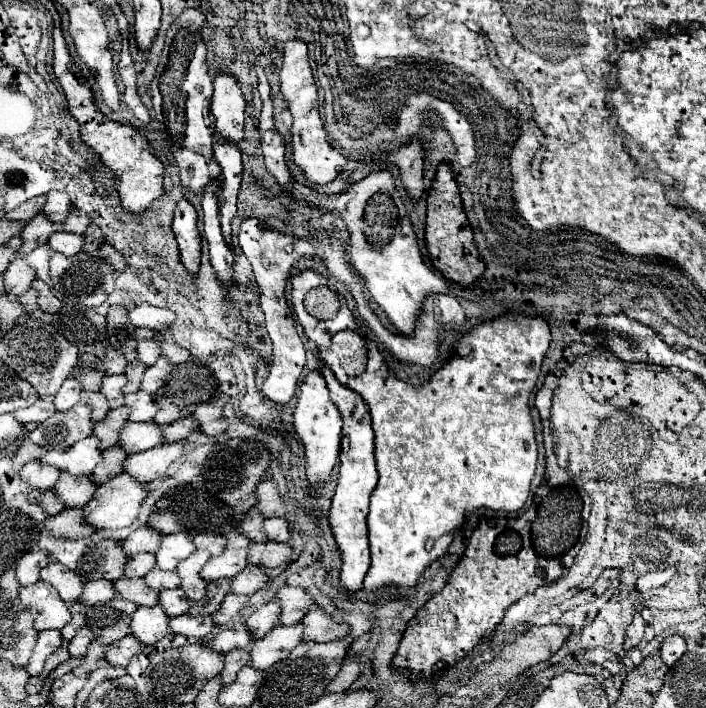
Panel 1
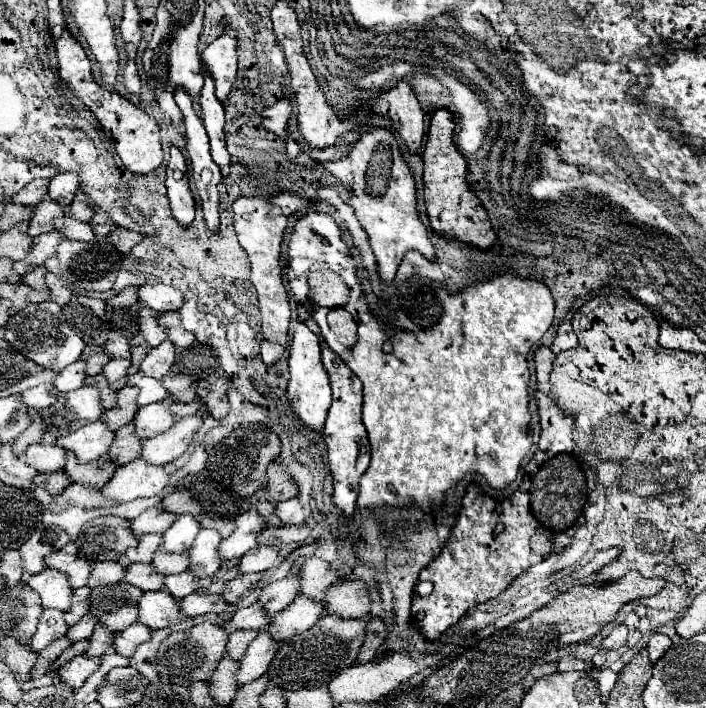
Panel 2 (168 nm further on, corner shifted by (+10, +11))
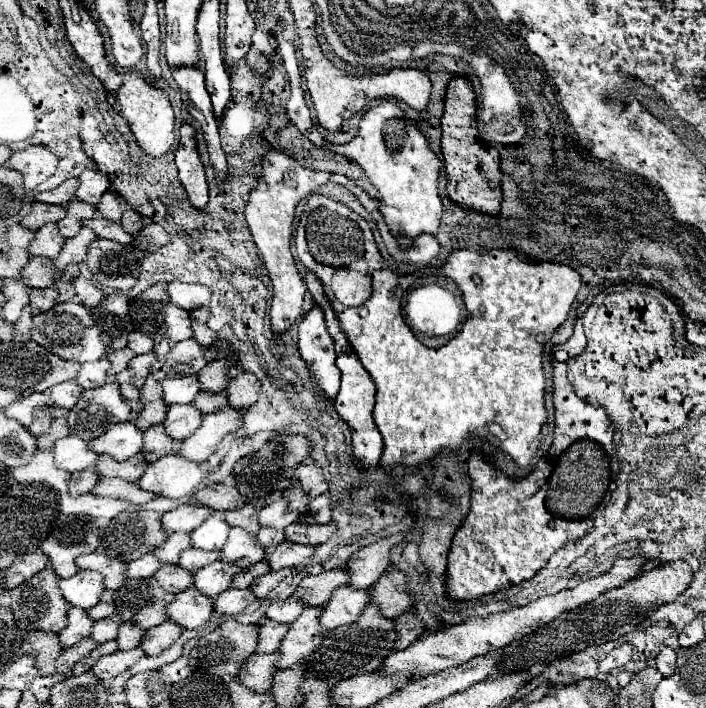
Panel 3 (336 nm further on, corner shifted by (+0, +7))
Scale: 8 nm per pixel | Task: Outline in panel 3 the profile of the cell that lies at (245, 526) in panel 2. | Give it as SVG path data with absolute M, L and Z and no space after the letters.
M284 498L262 508L258 512L258 522L262 524L262 530L258 532L258 544L262 544L264 548L274 548L282 544L286 540L284 536L286 526L296 520L298 520L298 512L290 510Z

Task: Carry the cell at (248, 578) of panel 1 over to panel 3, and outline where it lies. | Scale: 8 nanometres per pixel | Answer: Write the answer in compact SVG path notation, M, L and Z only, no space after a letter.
M282 542L268 554L268 564L272 570L282 570L290 566L300 566L314 554L314 546L306 544L294 544L294 542Z

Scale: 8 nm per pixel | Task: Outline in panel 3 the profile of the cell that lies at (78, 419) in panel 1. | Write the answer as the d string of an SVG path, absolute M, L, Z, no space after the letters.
M108 382L96 390L84 390L80 402L68 412L70 432L90 442L106 428L130 420L130 406L120 396L120 386Z

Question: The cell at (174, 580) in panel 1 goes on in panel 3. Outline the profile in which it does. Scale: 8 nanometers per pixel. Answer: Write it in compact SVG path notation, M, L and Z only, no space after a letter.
M190 548L190 550L186 550L186 552L180 554L180 562L178 562L178 566L182 566L182 568L194 572L194 570L206 566L206 564L216 562L216 560L220 560L218 552L206 552L206 550Z

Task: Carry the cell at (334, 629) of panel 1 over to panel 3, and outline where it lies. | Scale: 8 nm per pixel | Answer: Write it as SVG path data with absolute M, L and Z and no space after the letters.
M390 566L388 572L370 588L370 600L372 604L378 604L380 612L390 620L408 612L414 604L414 596L408 592L404 572L394 566Z

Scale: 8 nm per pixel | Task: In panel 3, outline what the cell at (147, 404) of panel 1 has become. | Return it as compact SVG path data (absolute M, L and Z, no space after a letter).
M186 376L186 378L166 378L162 382L164 388L164 400L168 404L190 404L194 396L202 390L202 384L198 382L196 376Z

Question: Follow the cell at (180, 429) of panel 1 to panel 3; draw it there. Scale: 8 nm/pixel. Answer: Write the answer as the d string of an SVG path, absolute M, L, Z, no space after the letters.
M200 392L196 396L194 404L200 410L204 410L204 414L210 414L210 412L226 408L228 406L228 396L226 396L226 392Z

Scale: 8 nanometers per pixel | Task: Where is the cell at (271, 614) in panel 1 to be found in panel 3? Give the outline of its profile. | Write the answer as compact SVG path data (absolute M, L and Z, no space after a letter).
M344 568L328 570L318 576L306 576L302 584L296 588L294 596L302 598L308 606L320 606L330 600L332 592L350 582L350 574Z

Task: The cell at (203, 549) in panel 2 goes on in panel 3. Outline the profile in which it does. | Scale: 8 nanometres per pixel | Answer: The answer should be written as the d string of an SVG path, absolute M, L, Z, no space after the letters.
M232 528L228 542L220 550L220 560L236 564L240 568L248 568L266 558L266 550L254 540L254 534L242 528Z

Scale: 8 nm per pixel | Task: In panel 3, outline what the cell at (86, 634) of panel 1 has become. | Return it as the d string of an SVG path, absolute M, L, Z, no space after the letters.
M104 618L104 620L98 620L96 624L94 624L94 630L92 630L92 640L96 640L96 642L108 642L108 640L116 640L116 636L118 636L118 620L114 620L114 618Z

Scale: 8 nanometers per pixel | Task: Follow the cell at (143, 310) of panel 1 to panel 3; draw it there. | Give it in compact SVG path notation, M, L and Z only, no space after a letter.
M170 282L168 284L168 294L170 300L184 308L184 310L194 310L198 306L208 306L212 290L210 286L204 284L184 284L184 282Z

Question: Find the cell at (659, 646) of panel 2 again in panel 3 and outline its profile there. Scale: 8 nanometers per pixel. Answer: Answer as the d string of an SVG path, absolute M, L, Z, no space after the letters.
M662 648L660 654L656 656L656 668L664 678L672 676L676 670L676 652L672 648Z

